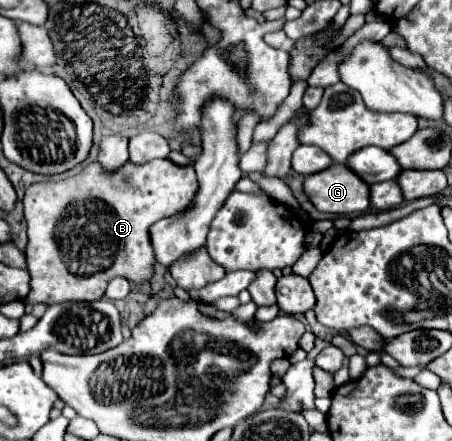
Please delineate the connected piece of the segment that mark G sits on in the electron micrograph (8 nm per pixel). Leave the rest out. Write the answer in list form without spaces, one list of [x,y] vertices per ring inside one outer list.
[[[343,163],[305,177],[303,191],[317,211],[333,215],[363,213],[369,209],[369,185]]]

